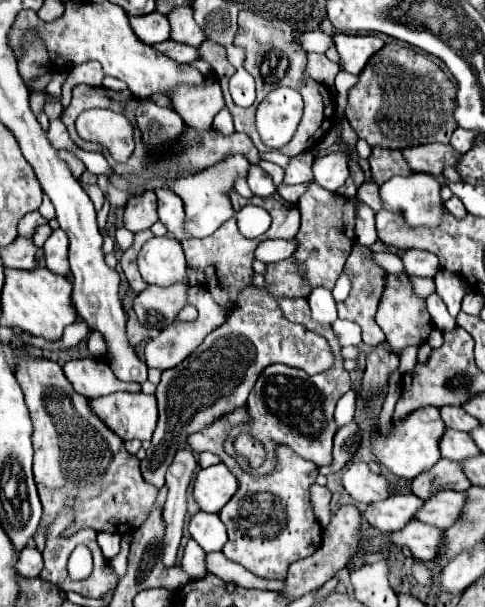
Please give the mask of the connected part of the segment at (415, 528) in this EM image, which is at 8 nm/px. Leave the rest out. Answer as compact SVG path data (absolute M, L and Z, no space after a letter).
M411 521L399 533L385 535L389 547L409 547L415 559L433 561L437 557L437 549L443 541L443 531L421 521Z

